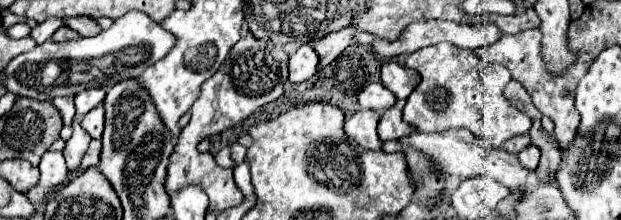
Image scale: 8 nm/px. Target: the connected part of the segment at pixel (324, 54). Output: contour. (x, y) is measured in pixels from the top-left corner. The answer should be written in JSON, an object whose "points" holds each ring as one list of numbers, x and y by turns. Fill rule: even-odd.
{"points":[[349,25,345,29,339,29,335,33,329,33,323,39,315,41,313,49,319,53,319,59,321,59,319,61,319,67,325,67,333,59,337,59,345,51,345,47,351,45,355,31,357,31,357,25]]}

